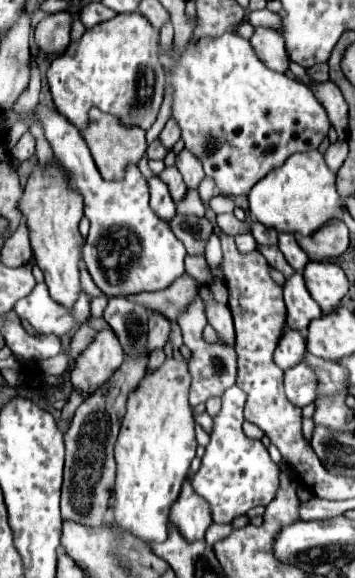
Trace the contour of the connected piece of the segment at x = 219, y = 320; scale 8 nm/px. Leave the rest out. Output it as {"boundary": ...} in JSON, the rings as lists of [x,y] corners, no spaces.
{"boundary":[[[206,283],[200,285],[200,299],[204,299],[204,309],[208,315],[208,323],[218,331],[220,341],[234,345],[234,323],[228,305],[214,301],[214,295]]]}

